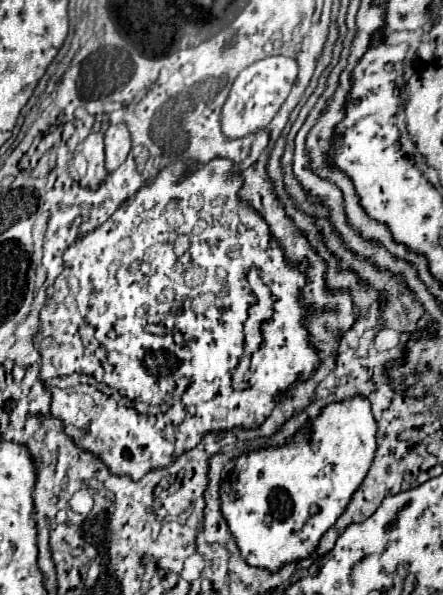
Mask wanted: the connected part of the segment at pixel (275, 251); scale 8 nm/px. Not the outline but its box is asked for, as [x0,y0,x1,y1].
[32,158,322,480]

